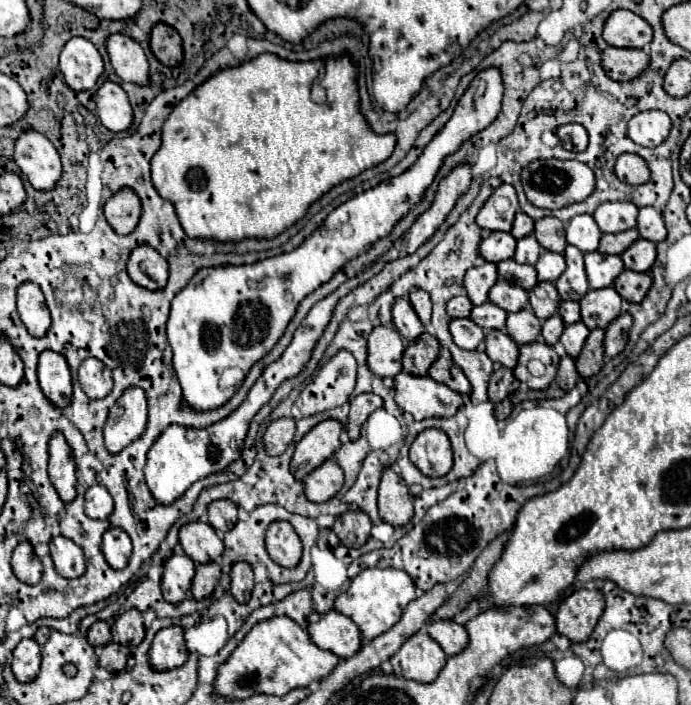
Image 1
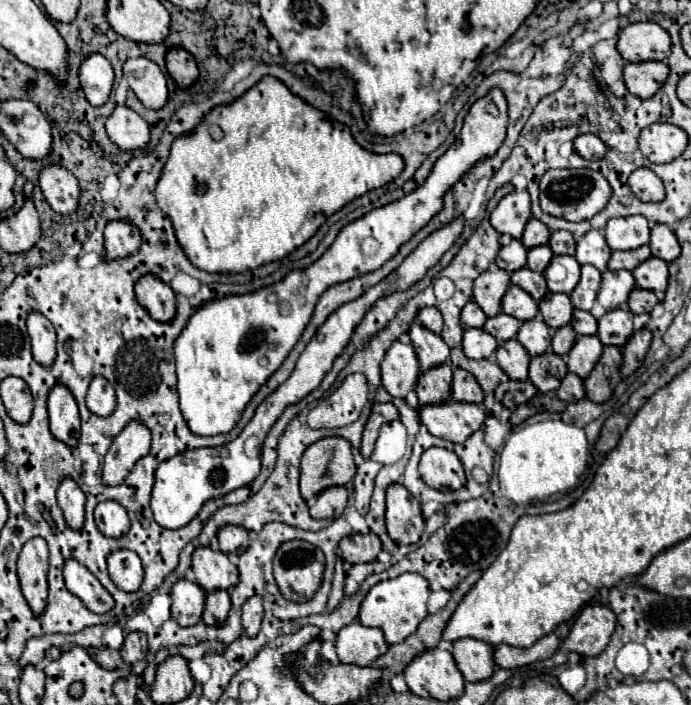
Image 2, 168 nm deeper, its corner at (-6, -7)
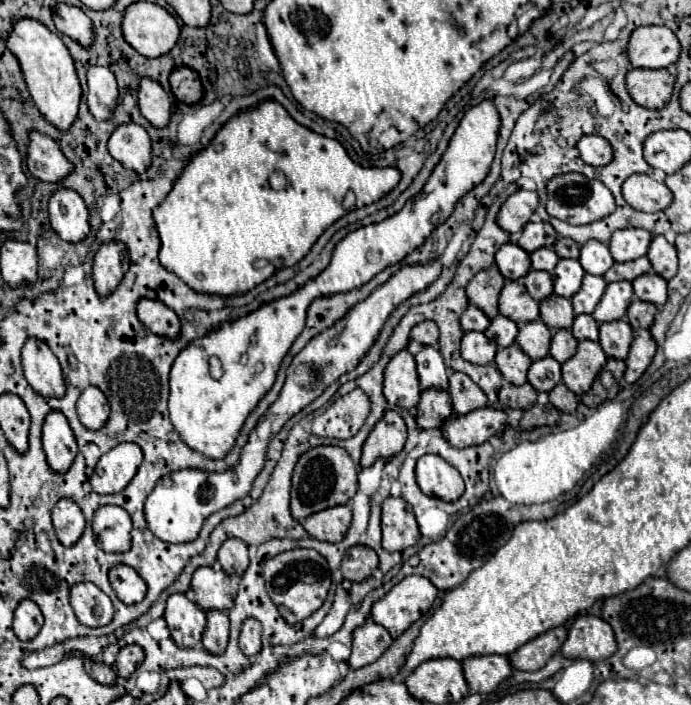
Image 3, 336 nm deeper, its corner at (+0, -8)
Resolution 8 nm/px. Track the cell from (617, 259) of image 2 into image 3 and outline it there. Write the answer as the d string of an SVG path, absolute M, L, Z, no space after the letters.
M641 256L637 260L631 260L631 262L615 262L605 274L603 278L607 282L615 282L615 280L635 280L637 276L645 274L645 272L651 272L651 262L647 256Z

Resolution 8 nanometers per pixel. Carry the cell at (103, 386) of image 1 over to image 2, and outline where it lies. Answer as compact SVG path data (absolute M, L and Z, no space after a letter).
M93 377L87 391L87 409L99 417L109 417L115 411L115 389L105 377Z

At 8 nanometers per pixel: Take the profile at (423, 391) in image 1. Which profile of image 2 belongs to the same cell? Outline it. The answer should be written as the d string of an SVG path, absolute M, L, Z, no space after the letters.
M449 399L441 405L427 405L419 409L421 423L431 435L451 443L463 443L473 431L481 429L489 413L473 403L459 403Z

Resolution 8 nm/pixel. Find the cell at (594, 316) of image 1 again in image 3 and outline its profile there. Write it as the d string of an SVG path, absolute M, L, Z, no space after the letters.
M625 318L599 324L599 344L609 358L625 360L631 340L633 340L633 328Z

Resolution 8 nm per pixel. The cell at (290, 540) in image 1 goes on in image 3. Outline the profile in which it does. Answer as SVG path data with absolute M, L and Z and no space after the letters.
M293 548L267 560L263 568L263 578L265 578L267 594L271 596L279 614L291 624L305 620L311 612L321 608L327 590L331 586L331 572L327 560L319 552L309 548Z

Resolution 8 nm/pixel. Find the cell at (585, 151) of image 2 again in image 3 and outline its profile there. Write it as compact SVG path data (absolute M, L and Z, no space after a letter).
M583 136L577 142L577 150L579 150L579 156L583 158L583 162L589 166L595 166L595 168L609 164L611 156L613 156L611 146L601 136Z

